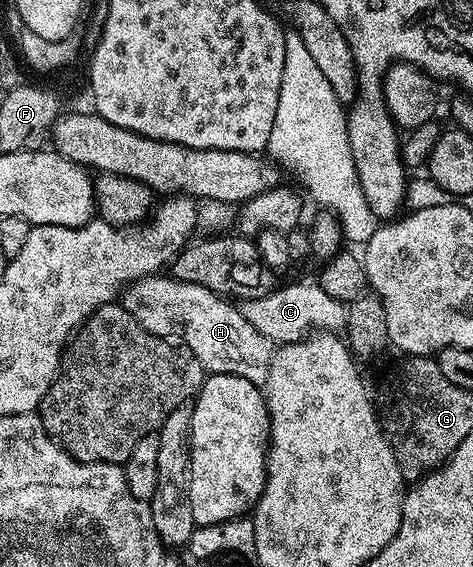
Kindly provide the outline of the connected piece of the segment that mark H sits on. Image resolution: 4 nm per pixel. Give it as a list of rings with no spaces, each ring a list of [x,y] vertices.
[[[154,274],[145,276],[136,284],[130,284],[124,289],[119,303],[128,310],[131,318],[135,318],[135,322],[139,322],[139,326],[143,326],[143,330],[156,336],[176,338],[180,341],[191,354],[195,354],[195,358],[199,358],[206,373],[235,374],[239,378],[247,378],[258,386],[264,385],[265,379],[269,377],[269,364],[273,361],[275,351],[273,341],[263,338],[263,334],[259,334],[259,330],[255,330],[255,326],[251,326],[251,322],[243,318],[241,309],[236,303],[218,296],[216,292],[191,281],[174,279],[169,274]]]

